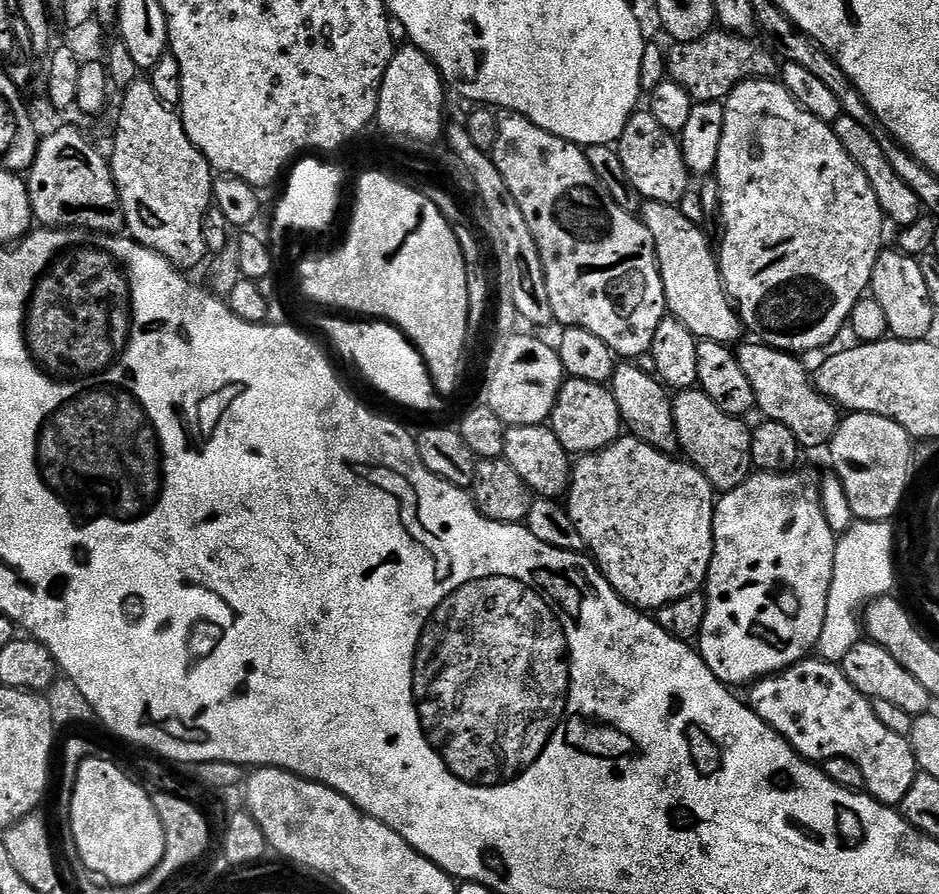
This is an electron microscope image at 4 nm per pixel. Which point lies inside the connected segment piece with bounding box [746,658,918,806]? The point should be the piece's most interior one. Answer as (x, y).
(810, 704)

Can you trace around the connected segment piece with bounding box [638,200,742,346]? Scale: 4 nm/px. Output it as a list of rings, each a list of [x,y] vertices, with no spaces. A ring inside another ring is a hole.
[[[649,200],[641,205],[639,219],[647,230],[651,243],[656,243],[656,248],[662,255],[678,255],[684,244],[684,236],[688,239],[688,257],[685,260],[676,260],[664,268],[664,296],[668,299],[669,310],[672,311],[669,312],[671,319],[677,320],[697,341],[712,340],[723,346],[732,346],[732,343],[735,345],[741,339],[739,336],[742,336],[742,326],[718,281],[718,264],[713,245],[712,248],[708,245],[708,240],[700,233],[699,227],[686,227],[684,217],[672,204],[659,204]]]

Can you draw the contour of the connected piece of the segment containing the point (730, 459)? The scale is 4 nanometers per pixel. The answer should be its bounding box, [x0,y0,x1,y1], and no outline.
[670,390,749,490]

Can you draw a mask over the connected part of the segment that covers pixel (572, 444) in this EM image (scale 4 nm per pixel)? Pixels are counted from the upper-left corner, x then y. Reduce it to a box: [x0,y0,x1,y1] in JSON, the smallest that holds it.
[550,378,622,453]

